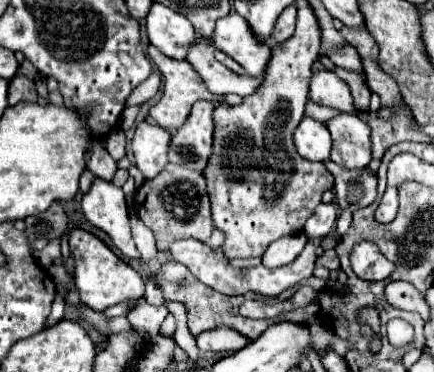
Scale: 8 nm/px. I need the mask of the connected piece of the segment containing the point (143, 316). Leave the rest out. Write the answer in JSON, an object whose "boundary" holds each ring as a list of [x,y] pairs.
{"boundary":[[[139,303],[133,311],[129,311],[127,319],[131,321],[135,331],[149,335],[149,337],[155,337],[167,315],[169,315],[167,307],[153,307],[149,303]]]}

